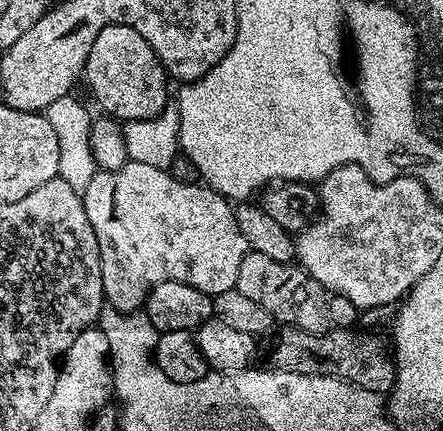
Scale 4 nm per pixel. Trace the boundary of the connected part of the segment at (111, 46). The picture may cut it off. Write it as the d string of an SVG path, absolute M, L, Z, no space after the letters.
M126 24L105 27L89 51L84 80L109 117L120 122L144 121L160 115L170 98L166 92L167 73L155 52L136 30Z

